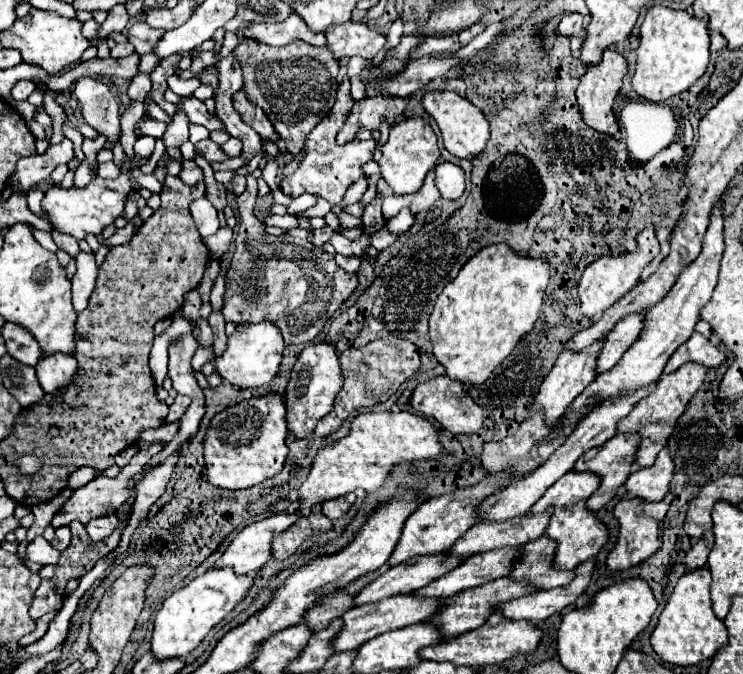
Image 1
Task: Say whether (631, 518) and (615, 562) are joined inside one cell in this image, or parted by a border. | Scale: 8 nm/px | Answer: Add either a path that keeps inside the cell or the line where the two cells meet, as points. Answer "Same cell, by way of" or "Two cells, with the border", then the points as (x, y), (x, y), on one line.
Same cell, by way of (620, 553)

